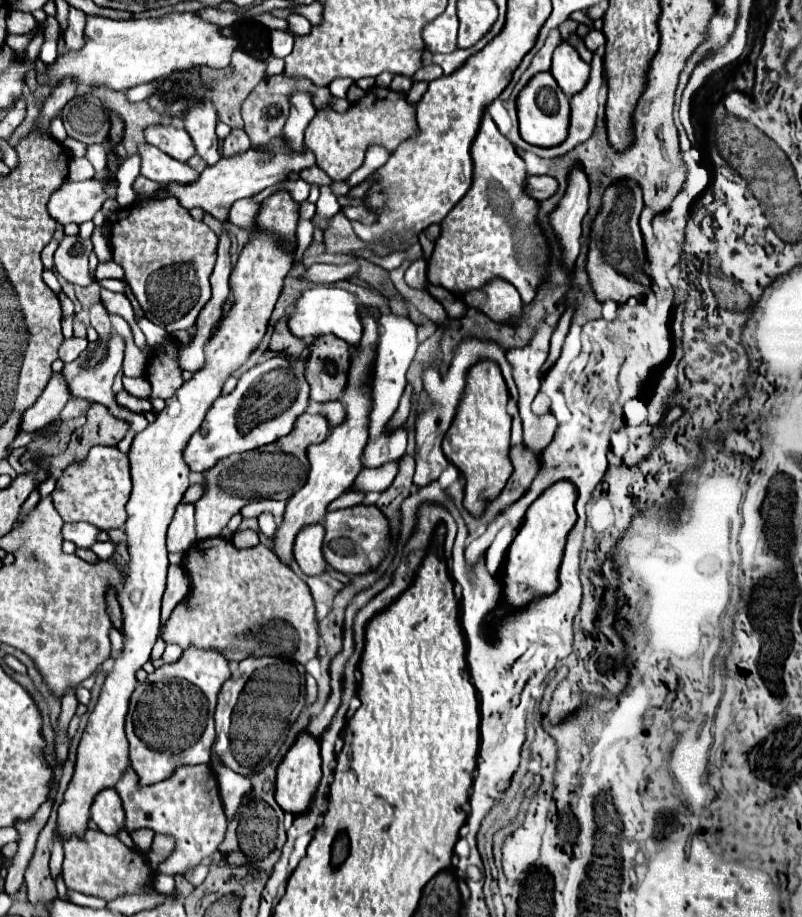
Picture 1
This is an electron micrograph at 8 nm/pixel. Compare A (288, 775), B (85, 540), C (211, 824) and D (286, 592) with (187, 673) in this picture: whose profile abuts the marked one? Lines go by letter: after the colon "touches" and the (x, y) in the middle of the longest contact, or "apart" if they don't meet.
A: apart
B: apart
C: touches (164, 778)
D: touches (210, 649)

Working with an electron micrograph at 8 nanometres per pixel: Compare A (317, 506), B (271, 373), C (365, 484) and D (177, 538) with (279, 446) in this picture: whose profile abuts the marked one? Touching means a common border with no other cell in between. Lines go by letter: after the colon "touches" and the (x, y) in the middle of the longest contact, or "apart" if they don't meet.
A: touches (308, 463)
B: touches (284, 434)
C: apart
D: touches (194, 521)

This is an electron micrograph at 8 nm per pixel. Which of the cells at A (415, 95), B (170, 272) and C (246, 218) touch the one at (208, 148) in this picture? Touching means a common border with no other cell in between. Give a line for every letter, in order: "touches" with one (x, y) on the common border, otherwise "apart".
A: apart
B: apart
C: apart

